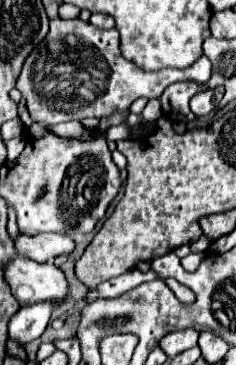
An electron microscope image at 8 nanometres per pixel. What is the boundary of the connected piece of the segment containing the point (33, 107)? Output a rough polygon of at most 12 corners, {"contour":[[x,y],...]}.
{"contour":[[53,18],[17,78],[49,126],[127,110],[211,60],[147,72],[119,32]]}

